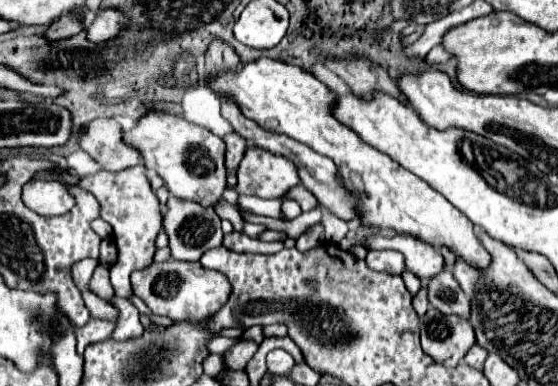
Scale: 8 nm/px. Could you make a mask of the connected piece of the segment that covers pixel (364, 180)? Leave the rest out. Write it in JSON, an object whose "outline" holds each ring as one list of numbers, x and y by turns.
{"outline":[[258,58,240,66,234,74,212,80,208,88,218,96,228,94,234,98,244,116,258,126,276,134,286,134,314,152,332,158,338,170,338,182,356,198,356,214,362,228,388,228,396,234,412,234,436,250,448,248,478,270,486,270,492,264,492,256,476,238,472,222,418,176,362,142,352,128,338,122,332,114,334,92,308,70,272,58]]}

